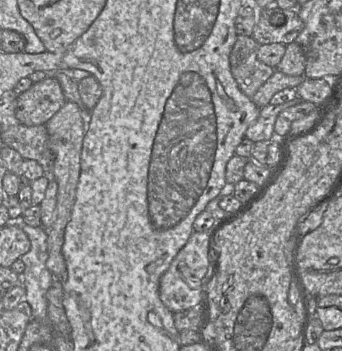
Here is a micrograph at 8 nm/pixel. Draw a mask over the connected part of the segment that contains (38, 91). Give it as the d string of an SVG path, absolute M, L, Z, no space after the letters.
M48 75L18 96L16 117L26 126L44 125L64 106L66 101L57 78Z

